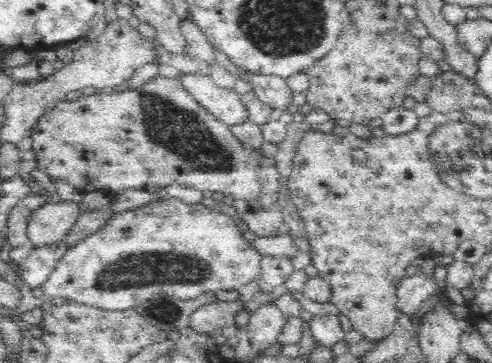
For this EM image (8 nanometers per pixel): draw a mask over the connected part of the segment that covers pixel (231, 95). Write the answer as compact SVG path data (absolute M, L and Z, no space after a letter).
M201 71L183 73L179 77L195 101L203 105L217 120L229 126L250 121L246 104L243 104L237 92L220 88L211 76Z

